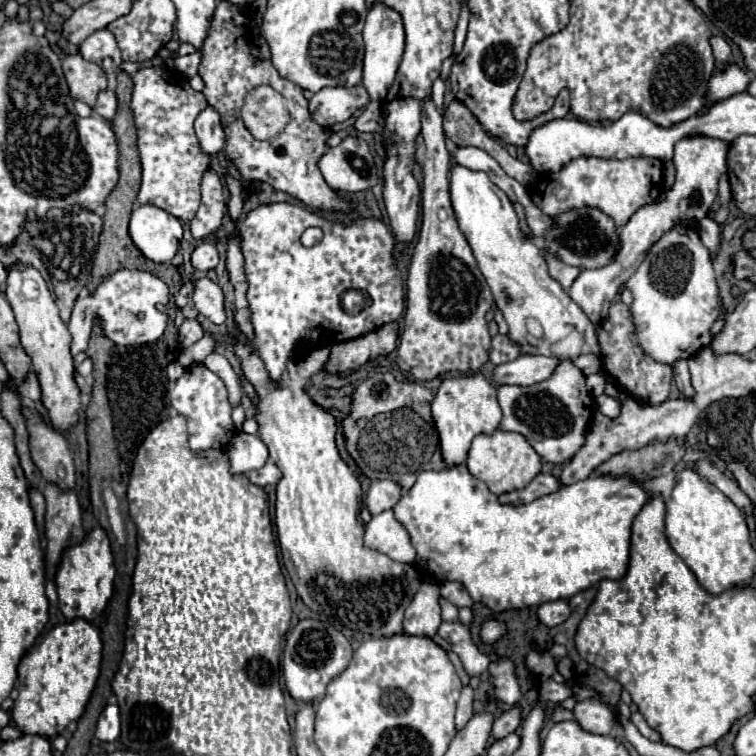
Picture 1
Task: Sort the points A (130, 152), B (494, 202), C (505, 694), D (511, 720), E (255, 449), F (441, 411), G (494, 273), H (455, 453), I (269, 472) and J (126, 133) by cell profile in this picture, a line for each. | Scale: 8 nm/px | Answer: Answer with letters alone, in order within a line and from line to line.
A J
B G
C
D
E
F H
I

